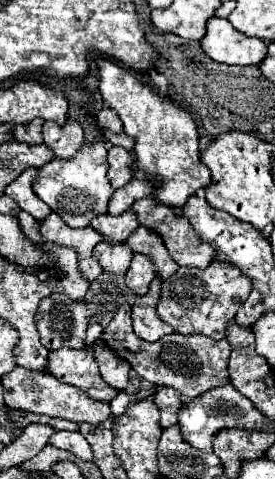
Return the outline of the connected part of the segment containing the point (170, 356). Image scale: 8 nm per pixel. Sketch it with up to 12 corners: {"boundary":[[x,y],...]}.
{"boundary":[[112,280],[116,314],[102,334],[140,378],[182,402],[228,384],[230,344],[170,334],[142,342]]}

